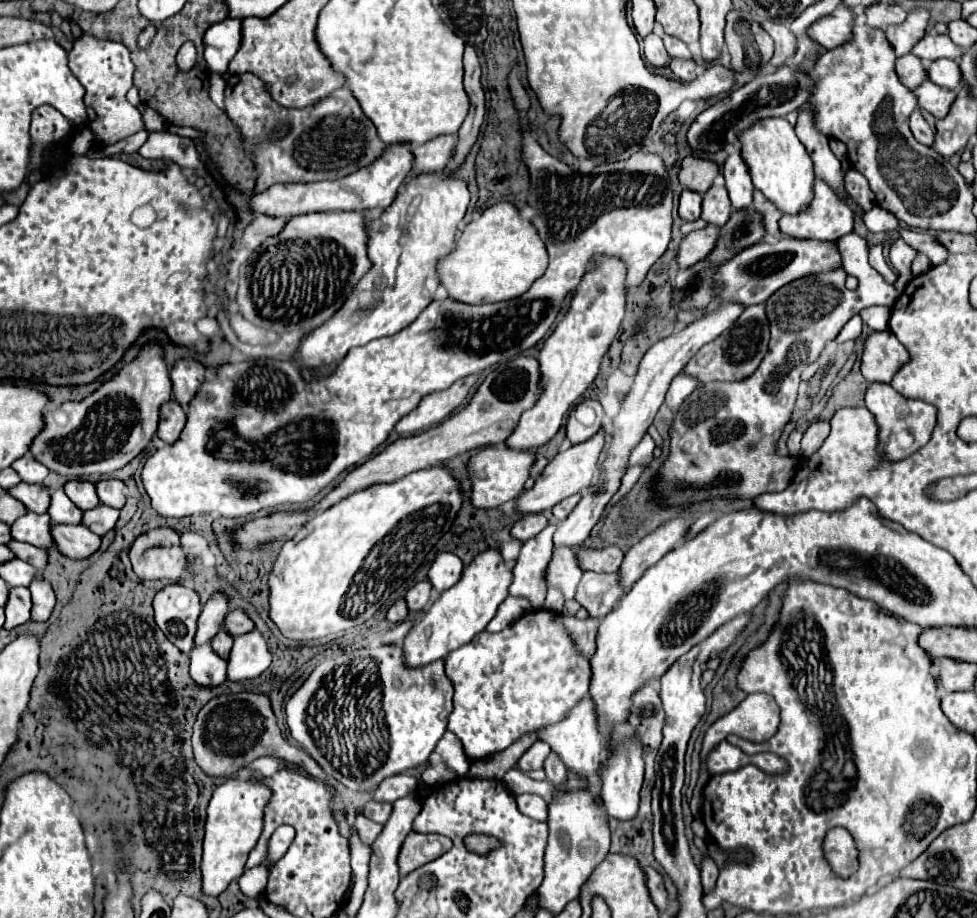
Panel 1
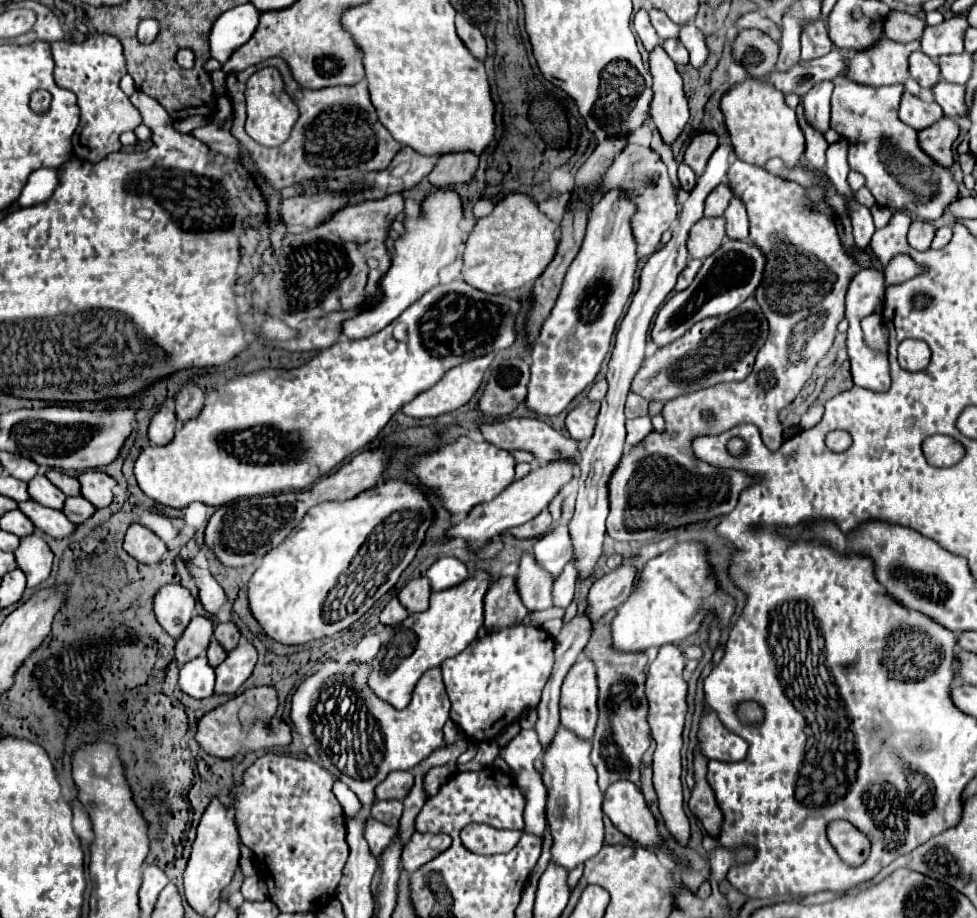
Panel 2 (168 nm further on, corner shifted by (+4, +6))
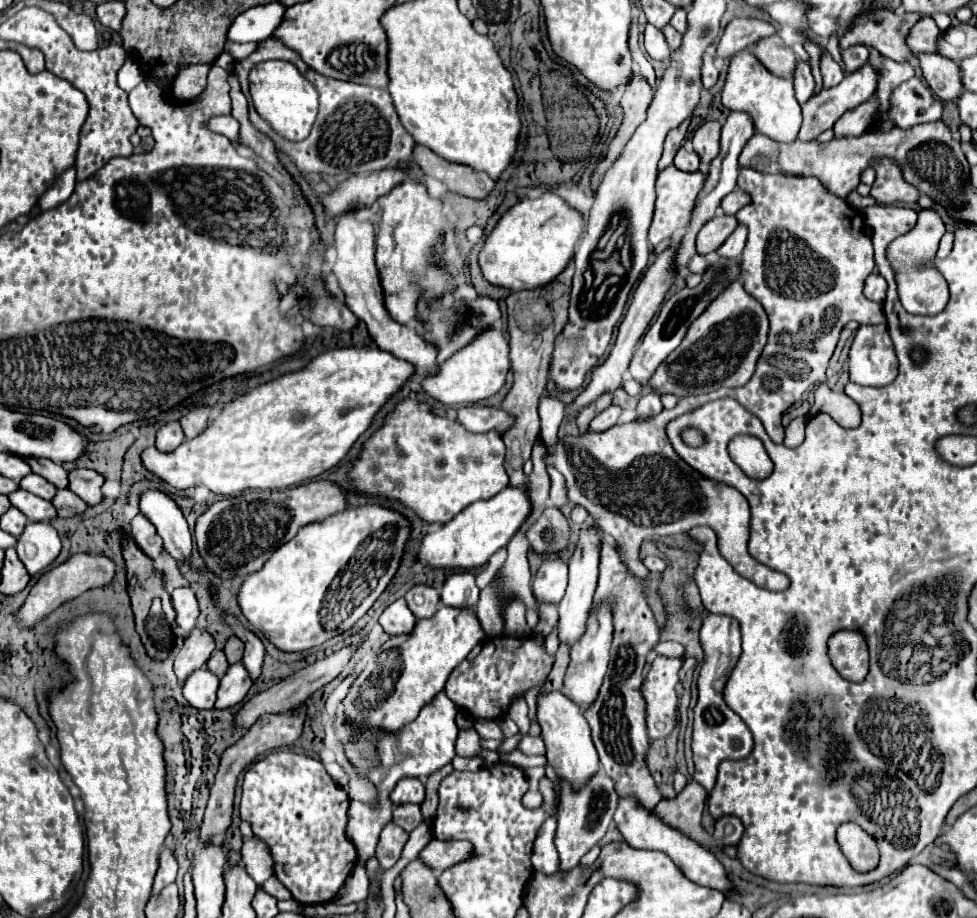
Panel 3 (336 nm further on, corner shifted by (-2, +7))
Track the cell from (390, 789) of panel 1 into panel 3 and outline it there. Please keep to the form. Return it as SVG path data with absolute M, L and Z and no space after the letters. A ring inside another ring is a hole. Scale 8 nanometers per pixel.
M402 778L390 792L390 800L394 804L406 804L406 802L420 804L424 800L424 786L418 778Z

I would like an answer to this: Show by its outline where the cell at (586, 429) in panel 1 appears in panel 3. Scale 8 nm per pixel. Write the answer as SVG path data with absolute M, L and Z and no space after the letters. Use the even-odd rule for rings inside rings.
M610 406L606 410L602 410L592 422L590 422L590 432L604 432L608 428L612 428L618 422L618 416L622 414L622 408L618 406Z

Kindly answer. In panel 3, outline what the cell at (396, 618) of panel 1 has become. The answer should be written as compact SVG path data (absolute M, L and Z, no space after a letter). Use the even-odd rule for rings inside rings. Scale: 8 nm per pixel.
M404 598L390 604L380 616L380 626L388 634L408 634L412 632L414 622L416 622L416 616L408 610Z

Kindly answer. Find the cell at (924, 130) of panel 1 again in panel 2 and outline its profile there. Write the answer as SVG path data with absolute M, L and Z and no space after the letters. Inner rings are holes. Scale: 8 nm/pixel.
M904 91L904 95L902 95L898 113L900 113L900 121L910 125L916 131L930 127L932 123L936 123L944 115L938 103L934 103L934 101L924 103L922 99L910 95L908 91Z

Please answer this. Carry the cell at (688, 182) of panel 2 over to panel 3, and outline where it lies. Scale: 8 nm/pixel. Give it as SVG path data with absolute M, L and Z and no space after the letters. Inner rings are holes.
M680 148L678 154L676 154L676 158L674 158L674 166L680 168L680 170L684 170L684 172L696 172L698 164L700 164L698 156L694 152L688 152L686 148Z

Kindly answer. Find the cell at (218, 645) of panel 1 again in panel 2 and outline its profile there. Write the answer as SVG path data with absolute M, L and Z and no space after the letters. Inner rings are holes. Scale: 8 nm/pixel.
M212 639L210 647L208 647L208 663L210 663L210 667L218 667L224 659L226 659L226 651L222 649L222 645L216 639Z

